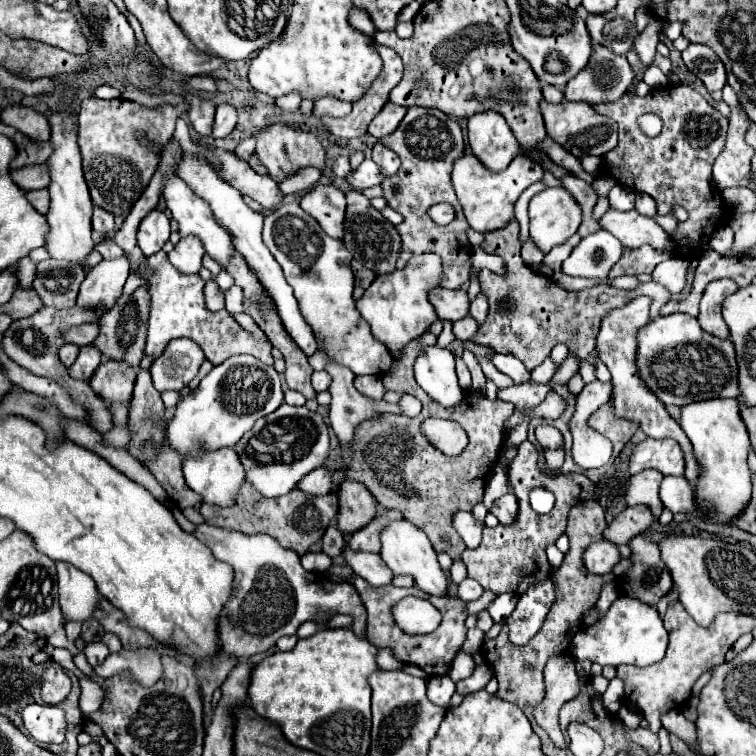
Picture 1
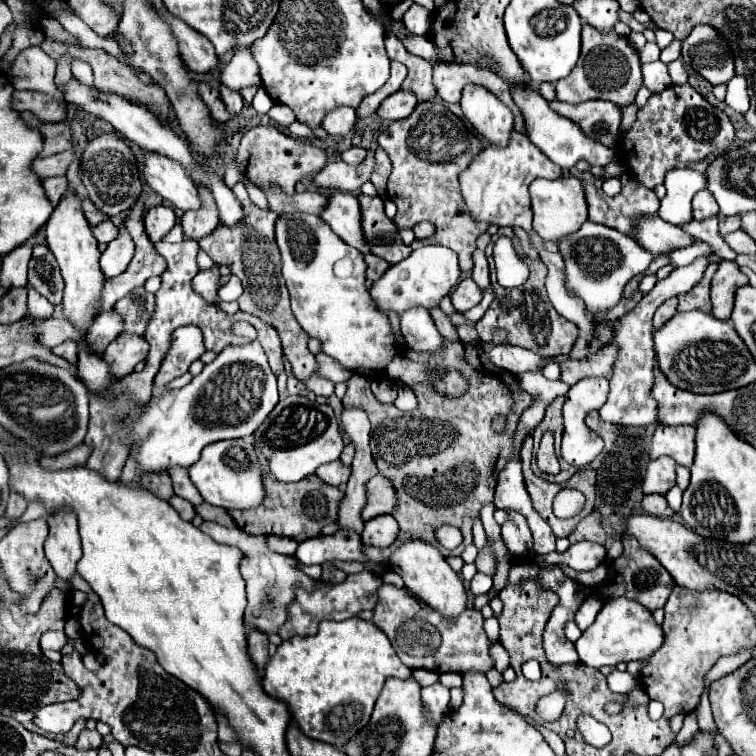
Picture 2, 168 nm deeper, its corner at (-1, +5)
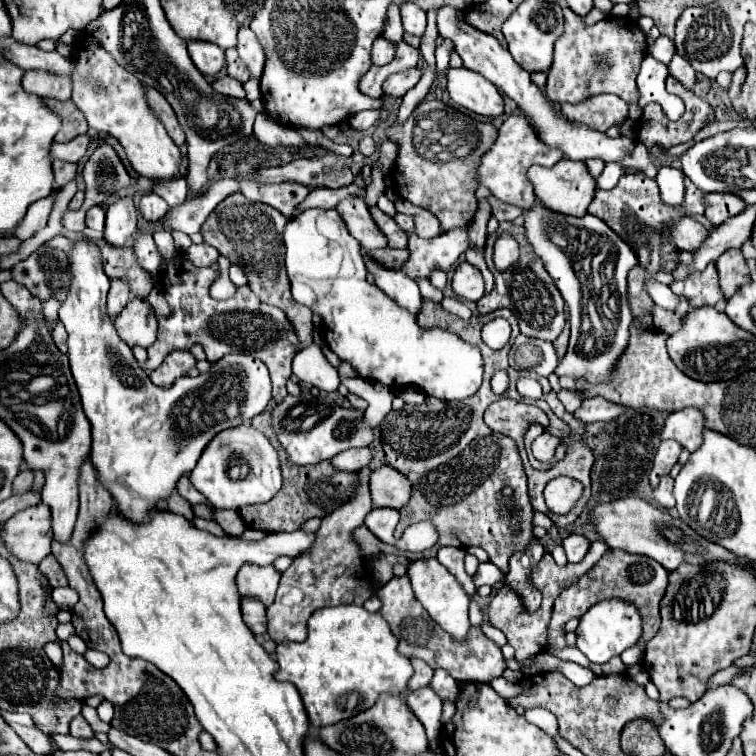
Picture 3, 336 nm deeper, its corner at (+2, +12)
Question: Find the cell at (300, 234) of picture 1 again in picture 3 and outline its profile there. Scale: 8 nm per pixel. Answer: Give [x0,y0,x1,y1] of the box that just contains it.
[284,210,482,400]

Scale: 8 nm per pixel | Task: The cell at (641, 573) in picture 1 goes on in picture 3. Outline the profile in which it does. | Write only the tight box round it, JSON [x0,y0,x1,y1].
[548,550,668,650]

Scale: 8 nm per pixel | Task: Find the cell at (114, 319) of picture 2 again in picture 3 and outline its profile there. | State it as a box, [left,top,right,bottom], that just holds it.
[106,280,130,320]

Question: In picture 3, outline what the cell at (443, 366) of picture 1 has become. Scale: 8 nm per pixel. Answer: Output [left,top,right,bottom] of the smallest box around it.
[362,250,422,316]

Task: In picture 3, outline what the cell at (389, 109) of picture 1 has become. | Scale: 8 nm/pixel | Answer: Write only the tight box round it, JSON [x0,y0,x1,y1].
[382,68,422,98]

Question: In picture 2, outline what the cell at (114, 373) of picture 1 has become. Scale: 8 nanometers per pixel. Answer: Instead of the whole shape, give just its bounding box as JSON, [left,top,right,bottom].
[103,333,149,377]

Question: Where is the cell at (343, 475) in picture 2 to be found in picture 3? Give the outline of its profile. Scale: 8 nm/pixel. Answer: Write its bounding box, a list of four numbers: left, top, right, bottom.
[330,448,372,472]

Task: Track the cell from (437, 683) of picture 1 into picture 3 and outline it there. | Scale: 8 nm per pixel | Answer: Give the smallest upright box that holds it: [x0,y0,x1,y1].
[406,686,442,740]

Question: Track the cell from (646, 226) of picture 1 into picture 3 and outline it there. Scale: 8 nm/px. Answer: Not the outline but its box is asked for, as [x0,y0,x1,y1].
[670,216,708,252]

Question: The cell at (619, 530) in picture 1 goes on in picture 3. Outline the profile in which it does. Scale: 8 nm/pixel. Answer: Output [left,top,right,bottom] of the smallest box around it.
[652,476,676,508]

